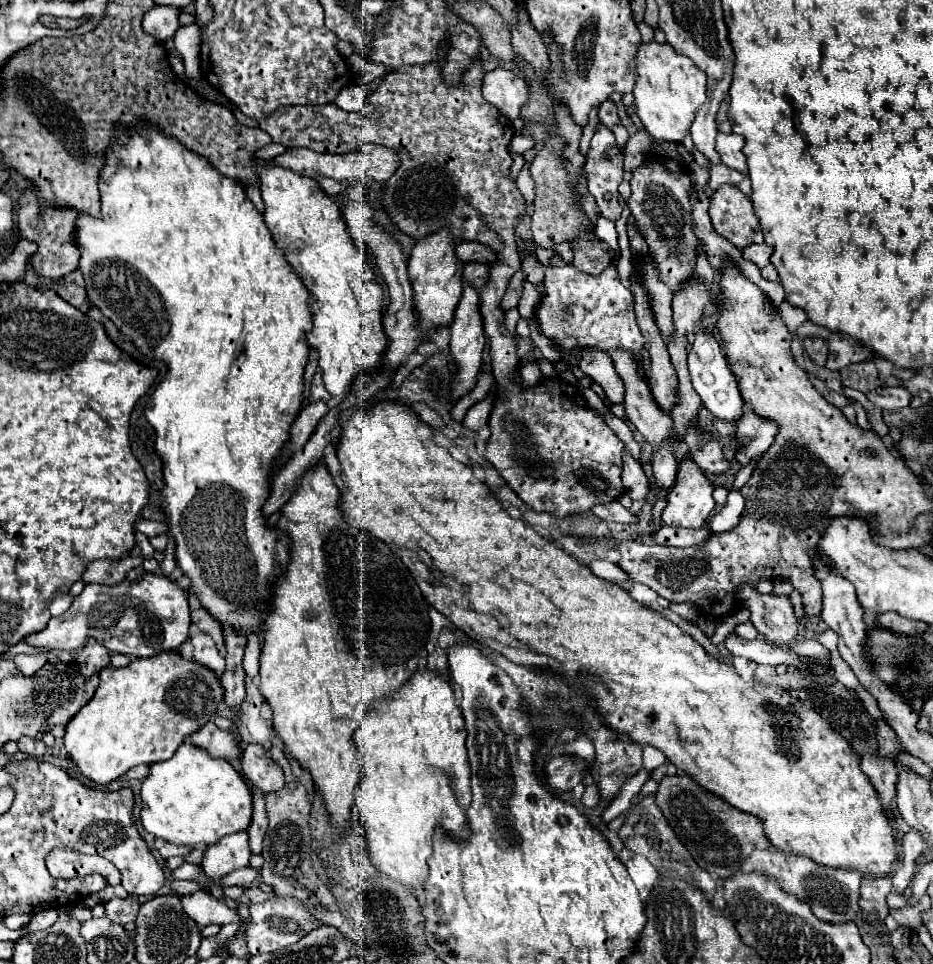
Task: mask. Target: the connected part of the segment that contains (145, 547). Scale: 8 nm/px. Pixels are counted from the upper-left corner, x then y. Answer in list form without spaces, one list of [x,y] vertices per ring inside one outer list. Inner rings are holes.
[[[137,532],[137,548],[133,548],[129,554],[133,554],[133,556],[141,556],[141,558],[153,558],[155,550],[153,550],[153,546],[149,544],[149,538],[147,538],[145,534]]]

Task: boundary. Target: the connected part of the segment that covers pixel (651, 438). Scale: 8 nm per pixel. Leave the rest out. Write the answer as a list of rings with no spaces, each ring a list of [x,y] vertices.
[[[609,354],[613,358],[613,364],[617,366],[617,372],[621,374],[623,382],[625,382],[625,400],[623,400],[623,406],[625,406],[625,416],[631,420],[631,424],[645,436],[645,440],[653,446],[653,450],[657,450],[659,446],[665,446],[669,444],[677,462],[689,458],[689,448],[685,446],[685,440],[681,440],[677,436],[677,430],[673,426],[673,418],[669,412],[663,412],[659,408],[659,404],[653,400],[653,394],[649,390],[649,386],[645,386],[645,382],[641,382],[637,378],[637,374],[633,374],[633,366],[629,366],[629,358],[621,358],[621,354]]]

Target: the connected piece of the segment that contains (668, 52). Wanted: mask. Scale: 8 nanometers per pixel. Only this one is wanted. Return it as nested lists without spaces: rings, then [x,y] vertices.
[[[641,44],[637,54],[635,106],[647,132],[659,142],[681,144],[691,130],[699,106],[705,102],[705,74],[691,58],[677,54],[669,44]]]

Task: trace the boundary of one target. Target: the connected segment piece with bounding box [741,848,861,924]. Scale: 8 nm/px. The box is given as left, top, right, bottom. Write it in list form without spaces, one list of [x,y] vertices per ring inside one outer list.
[[[755,850],[745,862],[743,872],[763,872],[769,880],[777,882],[781,890],[805,900],[813,914],[817,914],[823,922],[843,924],[853,922],[853,906],[859,902],[859,882],[861,874],[857,870],[843,870],[843,868],[829,868],[823,864],[813,862],[803,854],[785,854],[777,850]]]

